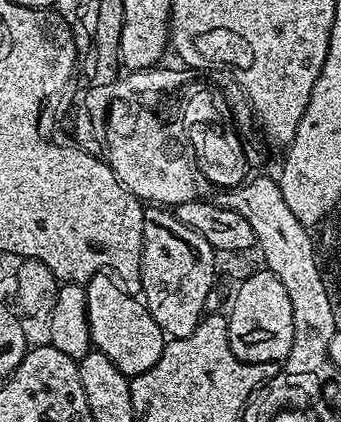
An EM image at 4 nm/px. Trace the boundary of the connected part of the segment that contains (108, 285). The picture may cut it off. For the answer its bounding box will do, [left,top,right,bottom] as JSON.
[85,272,165,379]

